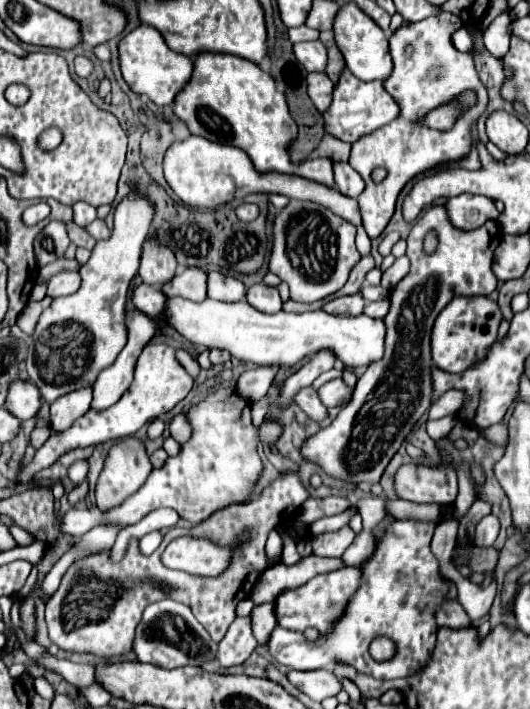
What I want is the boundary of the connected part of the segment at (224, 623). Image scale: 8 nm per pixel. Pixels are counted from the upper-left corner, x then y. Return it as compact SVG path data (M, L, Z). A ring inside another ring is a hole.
M217 511L207 521L203 521L201 525L195 525L191 529L171 527L165 533L159 549L149 557L141 555L137 539L131 539L127 545L127 551L119 563L111 561L109 551L101 551L97 555L77 559L69 567L67 575L63 575L61 585L55 591L55 595L51 595L51 599L45 604L45 621L49 627L51 641L57 647L73 651L73 653L93 653L101 659L119 657L131 649L131 643L135 639L135 627L141 621L143 609L149 603L169 597L169 599L175 599L175 601L181 601L183 605L187 605L195 613L197 621L207 629L211 639L215 639L215 643L219 643L235 619L235 609L239 603L239 601L235 601L237 593L241 589L247 591L247 587L243 587L247 577L251 573L257 573L261 577L263 571L273 565L267 563L267 555L261 555L261 549L259 549L259 555L235 555L229 569L223 575L219 575L217 579L193 577L183 571L171 571L171 569L163 567L161 553L173 539L177 539L181 535L217 539L217 535L223 535L223 511Z

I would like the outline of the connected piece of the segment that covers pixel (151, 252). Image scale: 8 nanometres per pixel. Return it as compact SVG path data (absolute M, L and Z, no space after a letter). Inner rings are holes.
M151 235L143 243L143 251L141 251L139 275L143 283L161 287L175 275L175 269L177 269L175 253L169 247L163 247L163 243L159 243L155 235Z

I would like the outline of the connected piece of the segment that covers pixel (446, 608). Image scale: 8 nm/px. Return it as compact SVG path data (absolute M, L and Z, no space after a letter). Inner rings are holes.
M443 601L443 611L437 613L437 625L451 629L467 629L471 625L471 619L457 601Z

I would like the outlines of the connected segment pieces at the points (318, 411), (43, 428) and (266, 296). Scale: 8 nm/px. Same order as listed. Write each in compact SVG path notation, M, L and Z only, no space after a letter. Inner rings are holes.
M307 387L307 389L299 391L299 395L295 395L293 401L295 401L311 419L315 419L315 421L325 419L325 415L327 415L327 407L319 401L317 391L315 391L313 387Z
M37 417L37 421L35 421L35 429L33 429L33 433L31 433L31 445L33 445L35 449L39 449L39 447L47 441L47 437L49 437L49 435L51 435L49 421L47 421L47 419Z
M255 283L247 289L247 295L245 295L247 303L251 307L255 307L257 311L263 311L263 313L277 313L283 305L279 293L275 287L269 287L265 283Z

